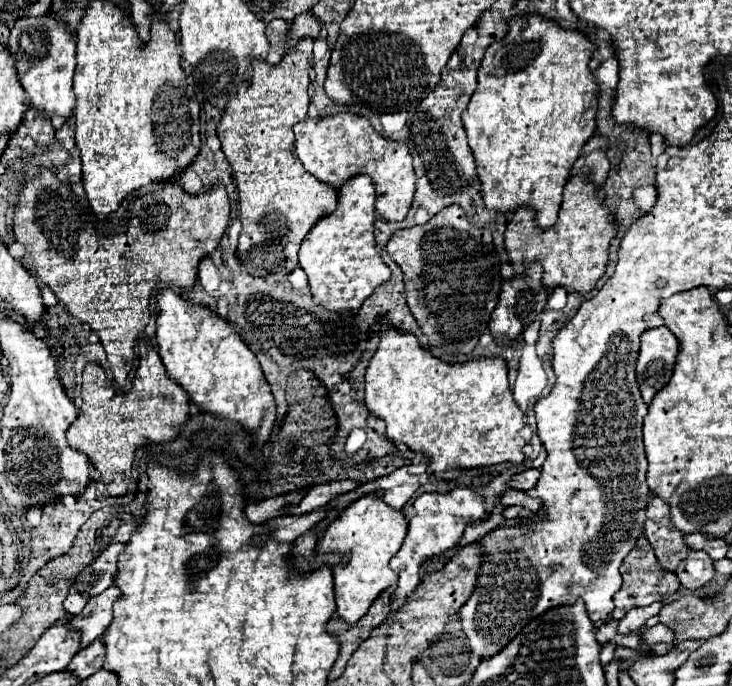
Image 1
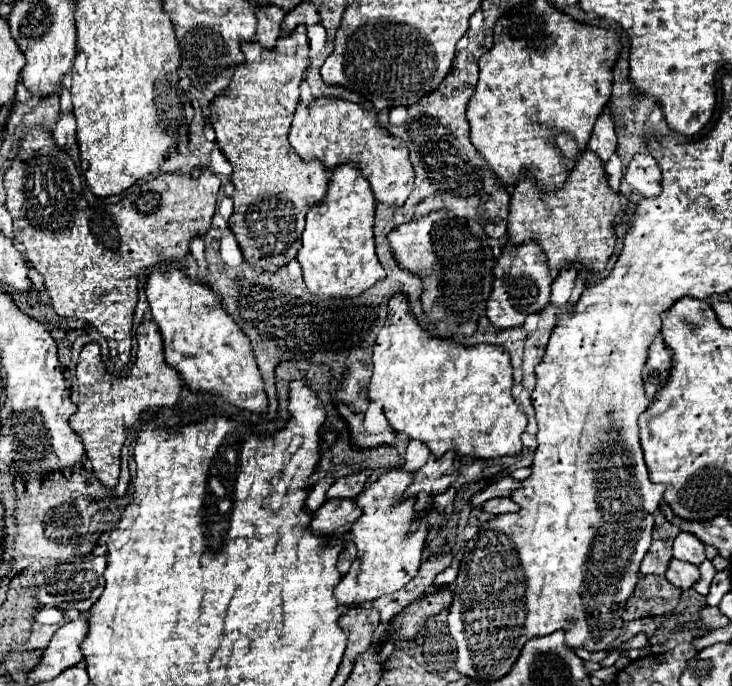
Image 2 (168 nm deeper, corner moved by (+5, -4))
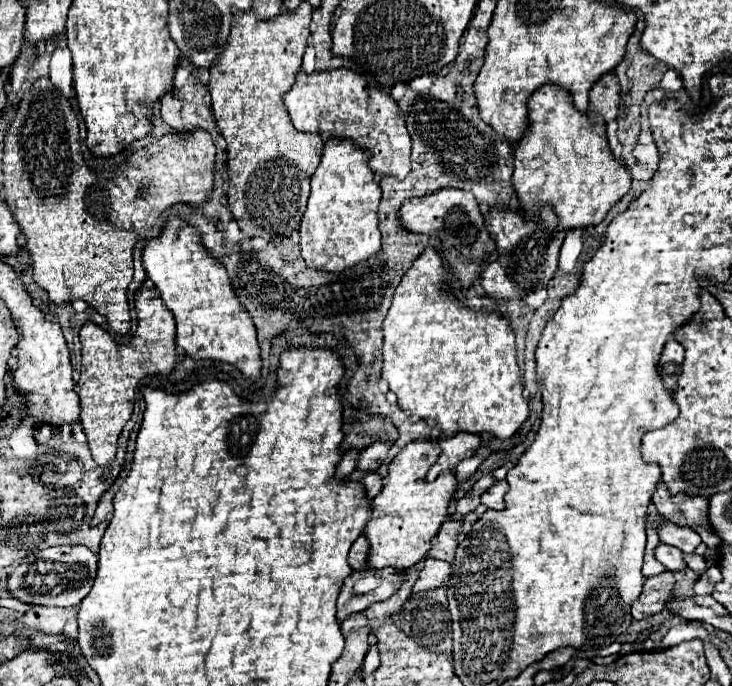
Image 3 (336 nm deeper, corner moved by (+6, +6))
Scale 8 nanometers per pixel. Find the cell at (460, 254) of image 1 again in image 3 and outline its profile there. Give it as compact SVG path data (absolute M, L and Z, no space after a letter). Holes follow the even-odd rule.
M445 188L445 190L437 190L429 196L403 202L401 222L403 222L405 230L409 230L409 232L413 230L415 234L437 236L437 240L443 246L443 256L445 256L445 260L449 260L451 272L463 284L463 292L467 292L467 286L481 274L481 264L489 262L489 256L495 250L495 242L485 228L477 200L473 198L473 194L469 194L465 190Z

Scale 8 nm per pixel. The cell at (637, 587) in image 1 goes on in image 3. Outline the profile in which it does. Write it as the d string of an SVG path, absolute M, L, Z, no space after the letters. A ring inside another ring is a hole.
M663 572L663 574L647 578L641 596L631 604L633 618L643 620L643 618L649 618L649 616L661 612L673 590L673 584L675 584L675 580L673 580L671 572Z

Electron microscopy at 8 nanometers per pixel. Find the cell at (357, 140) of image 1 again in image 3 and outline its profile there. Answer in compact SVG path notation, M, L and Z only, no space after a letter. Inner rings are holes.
M337 68L337 70L327 70L327 72L311 72L311 74L305 74L303 70L299 70L295 76L295 84L283 96L283 102L285 102L287 114L297 130L317 132L323 138L337 136L337 138L353 140L359 148L369 152L369 156L371 156L369 166L379 176L395 176L401 180L409 174L409 170L411 170L411 160L409 160L411 136L407 132L405 116L399 110L397 102L391 98L391 94L369 84L363 74L357 74L347 68Z

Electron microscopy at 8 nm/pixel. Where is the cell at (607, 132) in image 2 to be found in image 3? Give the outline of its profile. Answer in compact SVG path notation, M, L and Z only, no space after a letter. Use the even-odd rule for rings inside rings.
M613 72L603 74L603 78L599 78L599 82L593 84L591 88L591 108L589 108L589 116L593 118L595 114L603 116L605 120L615 120L617 118L617 110L619 110L619 80Z

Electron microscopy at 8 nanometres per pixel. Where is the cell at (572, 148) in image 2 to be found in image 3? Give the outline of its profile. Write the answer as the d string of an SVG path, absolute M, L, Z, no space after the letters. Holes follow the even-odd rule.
M557 84L539 86L539 90L529 98L527 112L529 112L529 128L515 146L515 172L511 180L519 196L521 208L525 210L523 214L533 216L545 204L551 204L559 216L559 228L563 230L597 226L611 210L611 206L619 202L631 188L631 174L627 166L615 160L609 148L605 122L601 122L601 118L591 120L587 112L579 112L573 106L571 94Z

